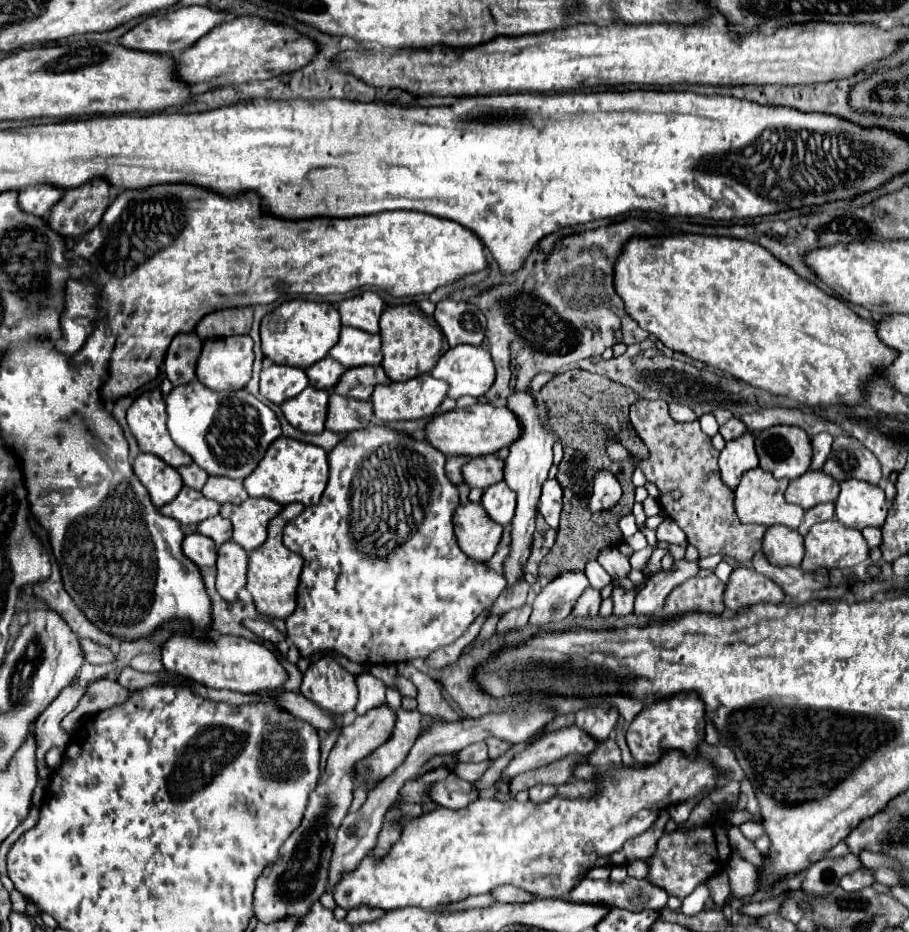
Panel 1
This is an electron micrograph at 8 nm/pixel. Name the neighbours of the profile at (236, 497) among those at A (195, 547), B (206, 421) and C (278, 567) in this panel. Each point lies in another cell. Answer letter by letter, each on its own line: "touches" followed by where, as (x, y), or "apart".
A: apart
B: touches (226, 476)
C: apart

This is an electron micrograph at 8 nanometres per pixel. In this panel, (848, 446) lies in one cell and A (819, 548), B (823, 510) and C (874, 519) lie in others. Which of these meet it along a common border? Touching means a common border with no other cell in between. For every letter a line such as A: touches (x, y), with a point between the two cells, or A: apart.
A: apart
B: apart
C: touches (862, 480)

